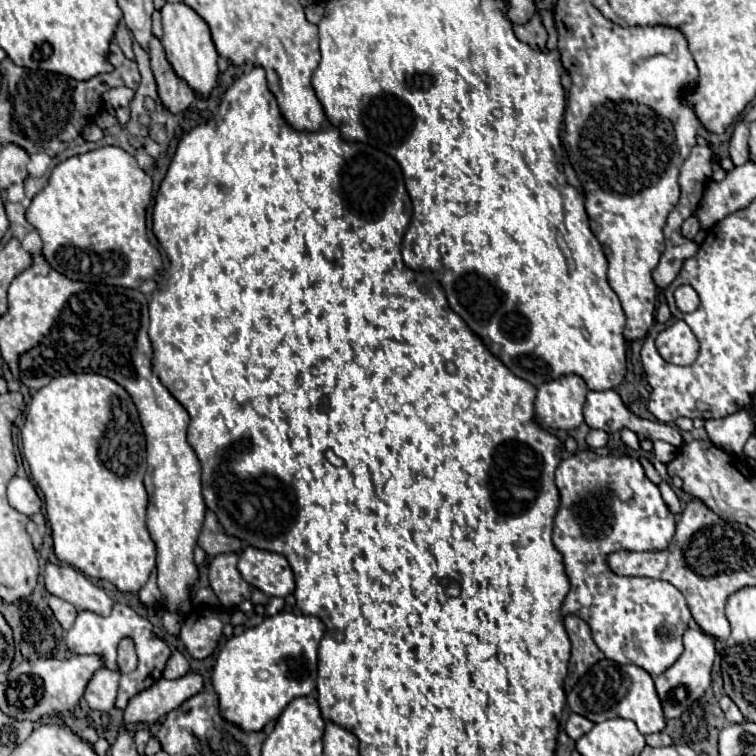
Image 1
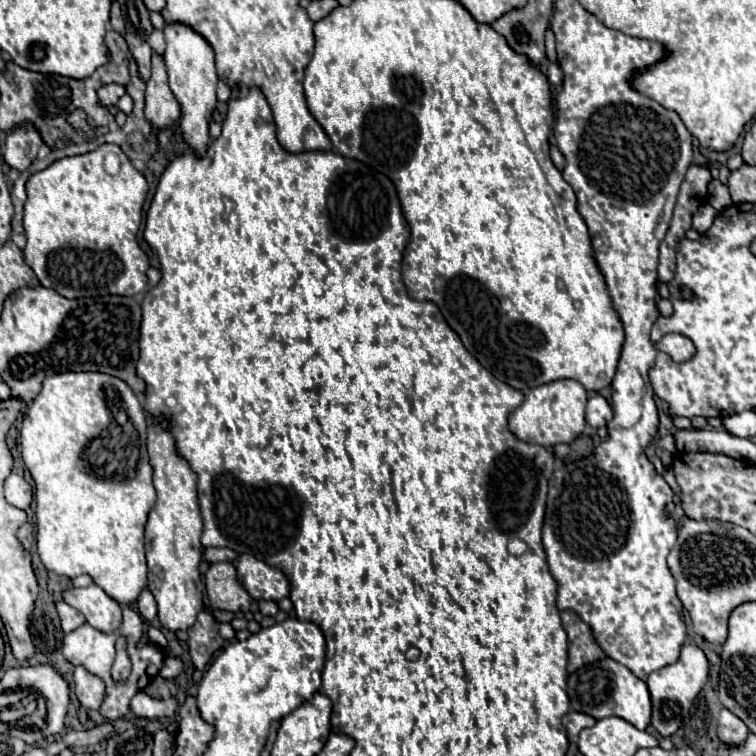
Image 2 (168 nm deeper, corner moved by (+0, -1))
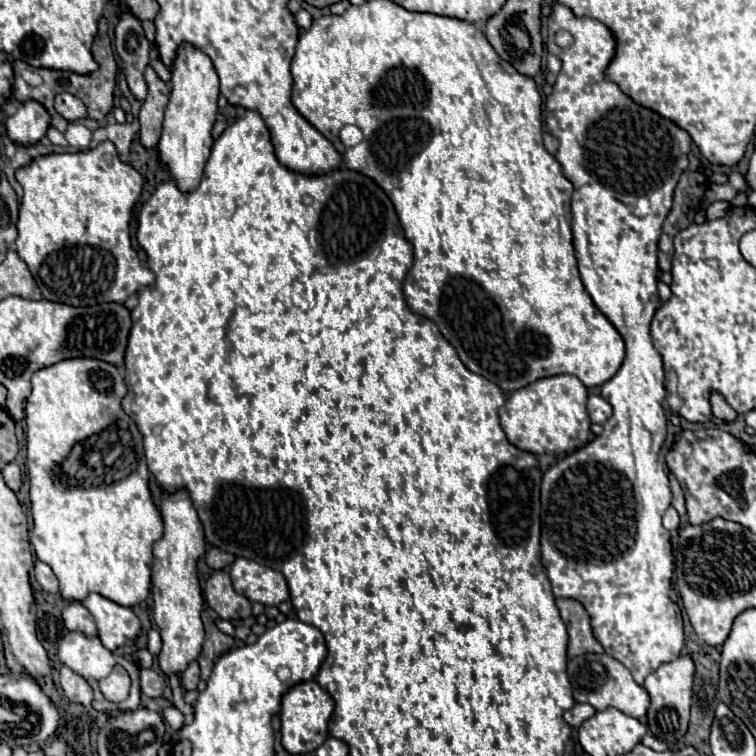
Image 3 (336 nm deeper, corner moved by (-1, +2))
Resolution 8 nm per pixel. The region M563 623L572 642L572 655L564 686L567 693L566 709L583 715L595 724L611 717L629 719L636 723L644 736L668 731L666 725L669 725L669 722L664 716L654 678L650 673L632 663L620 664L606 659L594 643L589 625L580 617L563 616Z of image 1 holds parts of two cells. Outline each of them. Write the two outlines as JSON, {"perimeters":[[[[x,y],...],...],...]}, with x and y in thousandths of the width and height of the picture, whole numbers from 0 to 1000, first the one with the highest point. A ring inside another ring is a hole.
{"perimeters":[[[[749,813],[745,815],[745,824],[757,849],[757,866],[746,907],[749,917],[753,917],[780,882],[799,872],[800,866],[786,851],[782,832],[772,820],[762,813]]],[[[802,870],[791,874],[750,917],[749,938],[763,946],[771,946],[787,958],[808,948],[832,951],[841,956],[844,966],[852,974],[880,968],[885,964],[881,963],[885,955],[878,947],[865,897],[857,888],[848,885],[844,880],[836,880],[836,877],[820,878]]]]}

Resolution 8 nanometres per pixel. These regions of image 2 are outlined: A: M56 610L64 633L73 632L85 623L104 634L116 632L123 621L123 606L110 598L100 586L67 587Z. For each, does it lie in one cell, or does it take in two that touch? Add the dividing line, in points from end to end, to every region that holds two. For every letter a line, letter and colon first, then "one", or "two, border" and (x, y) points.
A: two, border (62, 600), (74, 607), (85, 618), (86, 622)

